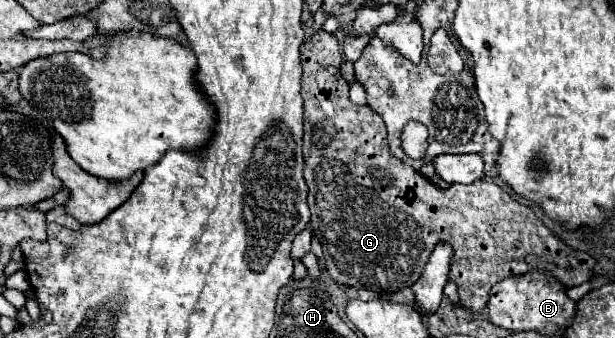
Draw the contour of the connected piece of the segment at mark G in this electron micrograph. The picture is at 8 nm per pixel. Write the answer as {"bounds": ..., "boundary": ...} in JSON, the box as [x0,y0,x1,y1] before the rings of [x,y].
{"bounds":[300,31,596,313],"boundary":[[[320,31],[312,35],[310,41],[302,43],[300,47],[300,59],[302,59],[302,67],[304,67],[304,73],[302,73],[302,99],[304,99],[304,159],[306,159],[306,165],[304,165],[304,179],[308,183],[308,207],[310,207],[310,213],[312,213],[312,229],[314,233],[318,235],[320,243],[322,243],[322,251],[324,251],[324,261],[326,261],[326,269],[330,273],[330,277],[346,287],[366,287],[366,289],[372,289],[376,293],[382,293],[382,295],[388,295],[388,293],[396,293],[400,291],[402,287],[410,287],[412,283],[418,281],[434,245],[438,241],[446,241],[452,245],[454,249],[454,261],[452,261],[452,271],[450,271],[450,279],[454,279],[458,283],[458,289],[460,289],[460,305],[470,311],[470,313],[484,313],[484,307],[488,305],[488,297],[490,297],[490,289],[502,281],[504,277],[510,277],[510,275],[522,275],[526,271],[534,271],[534,269],[548,269],[554,277],[558,277],[558,281],[562,281],[564,285],[568,287],[576,287],[576,285],[582,285],[586,283],[590,277],[592,277],[592,269],[596,265],[596,259],[584,251],[576,251],[572,249],[570,245],[566,245],[560,237],[556,237],[538,217],[536,213],[532,211],[532,207],[528,205],[522,205],[518,201],[514,201],[502,187],[498,187],[496,183],[490,183],[490,181],[484,181],[484,179],[478,179],[470,185],[460,185],[460,183],[454,183],[450,185],[448,189],[440,189],[436,187],[430,179],[426,179],[424,175],[420,175],[416,169],[404,165],[400,159],[392,157],[390,151],[388,151],[388,141],[386,141],[386,133],[384,133],[384,119],[378,115],[378,113],[372,113],[372,109],[368,109],[368,105],[354,105],[348,97],[348,83],[344,81],[344,77],[340,75],[340,65],[342,65],[342,53],[340,53],[340,45],[338,45],[338,39],[336,35],[332,33],[326,33],[326,31]]]}

